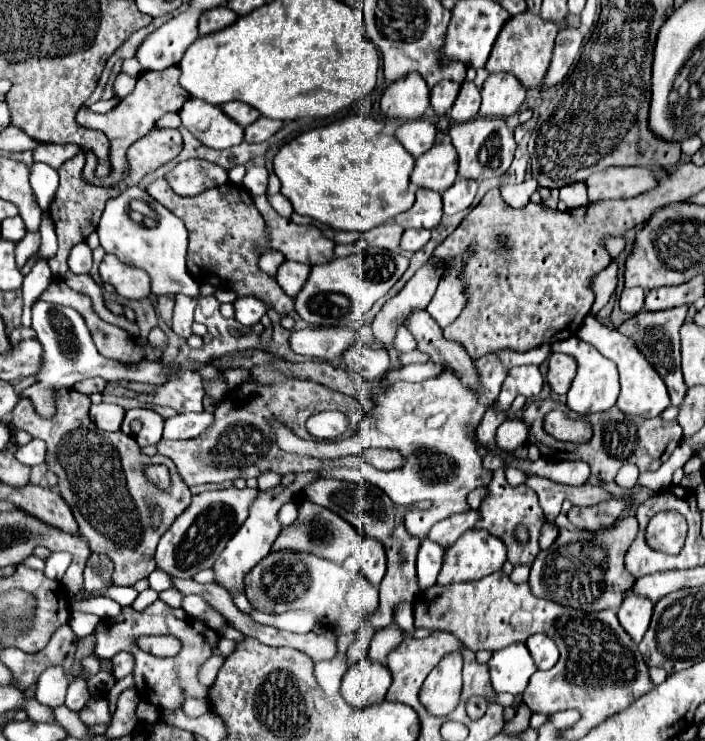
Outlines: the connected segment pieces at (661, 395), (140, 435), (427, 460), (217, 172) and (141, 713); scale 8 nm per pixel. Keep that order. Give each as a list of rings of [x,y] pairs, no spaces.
[[[591,314],[583,320],[583,326],[581,326],[581,330],[577,334],[579,334],[581,340],[593,344],[605,358],[609,358],[609,360],[613,360],[617,364],[619,378],[621,378],[621,394],[617,398],[617,408],[619,410],[625,410],[625,414],[637,414],[637,416],[643,416],[643,418],[655,418],[671,404],[665,382],[661,380],[661,376],[653,370],[653,366],[643,358],[643,354],[637,350],[637,346],[627,336],[623,336],[615,328],[609,328],[609,326],[601,324]]]
[[[127,410],[121,432],[135,438],[135,442],[143,448],[161,440],[163,422],[165,420],[153,410]]]
[[[537,346],[529,352],[515,352],[515,350],[499,350],[497,354],[487,354],[479,358],[477,370],[481,374],[481,394],[473,394],[465,386],[459,384],[459,380],[453,376],[453,372],[443,372],[437,378],[429,378],[425,382],[409,384],[409,382],[397,382],[391,386],[391,390],[385,390],[381,394],[371,392],[371,388],[381,388],[379,380],[367,382],[355,372],[347,372],[343,368],[333,368],[329,362],[305,362],[305,364],[293,364],[285,362],[281,358],[275,360],[275,364],[283,370],[289,370],[295,376],[319,382],[331,390],[339,390],[343,394],[371,400],[375,406],[369,412],[369,416],[363,418],[359,424],[359,432],[351,438],[345,438],[341,442],[309,442],[295,436],[285,426],[275,426],[277,432],[277,444],[285,452],[293,454],[309,454],[315,458],[337,458],[337,456],[349,456],[359,454],[361,450],[369,446],[385,446],[391,450],[397,450],[405,464],[401,468],[395,468],[391,472],[377,470],[369,464],[365,468],[323,468],[319,470],[321,478],[337,478],[337,480],[351,480],[351,482],[371,482],[375,474],[385,474],[385,494],[399,506],[409,506],[419,500],[431,500],[433,508],[423,512],[407,512],[405,514],[405,528],[415,538],[425,538],[433,524],[439,520],[451,518],[455,514],[469,512],[467,494],[477,486],[487,486],[493,478],[491,470],[485,470],[481,466],[481,456],[475,446],[475,430],[481,422],[481,412],[485,412],[485,406],[497,398],[499,388],[507,376],[507,372],[513,366],[521,364],[541,364],[551,352],[551,346]]]
[[[185,160],[177,164],[165,180],[179,196],[197,196],[209,188],[223,186],[229,176],[227,170],[217,164],[205,160]]]
[[[139,702],[139,706],[137,706],[137,716],[139,716],[139,720],[147,720],[147,722],[159,720],[157,708],[155,708],[153,704],[149,704],[149,702]]]

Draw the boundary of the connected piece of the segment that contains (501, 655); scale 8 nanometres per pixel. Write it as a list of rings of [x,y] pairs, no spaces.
[[[523,642],[493,652],[493,658],[489,660],[489,674],[493,688],[497,692],[511,692],[515,696],[519,692],[524,692],[535,670],[537,666]]]

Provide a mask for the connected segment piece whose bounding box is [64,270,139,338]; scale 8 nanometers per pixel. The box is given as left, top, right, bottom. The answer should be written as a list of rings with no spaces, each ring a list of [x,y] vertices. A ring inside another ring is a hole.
[[[68,270],[64,280],[71,289],[91,298],[93,309],[100,318],[129,331],[134,338],[139,338],[139,328],[135,322],[129,322],[125,316],[115,315],[105,307],[102,289],[89,274],[76,275]]]

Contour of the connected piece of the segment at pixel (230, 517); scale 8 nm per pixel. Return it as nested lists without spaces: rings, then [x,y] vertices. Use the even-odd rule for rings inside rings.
[[[227,488],[195,494],[189,508],[183,510],[183,514],[161,536],[155,552],[157,568],[177,578],[191,578],[195,572],[211,568],[229,538],[233,538],[233,534],[243,526],[245,518],[249,516],[249,506],[253,504],[253,498],[257,498],[257,494],[259,488]]]

